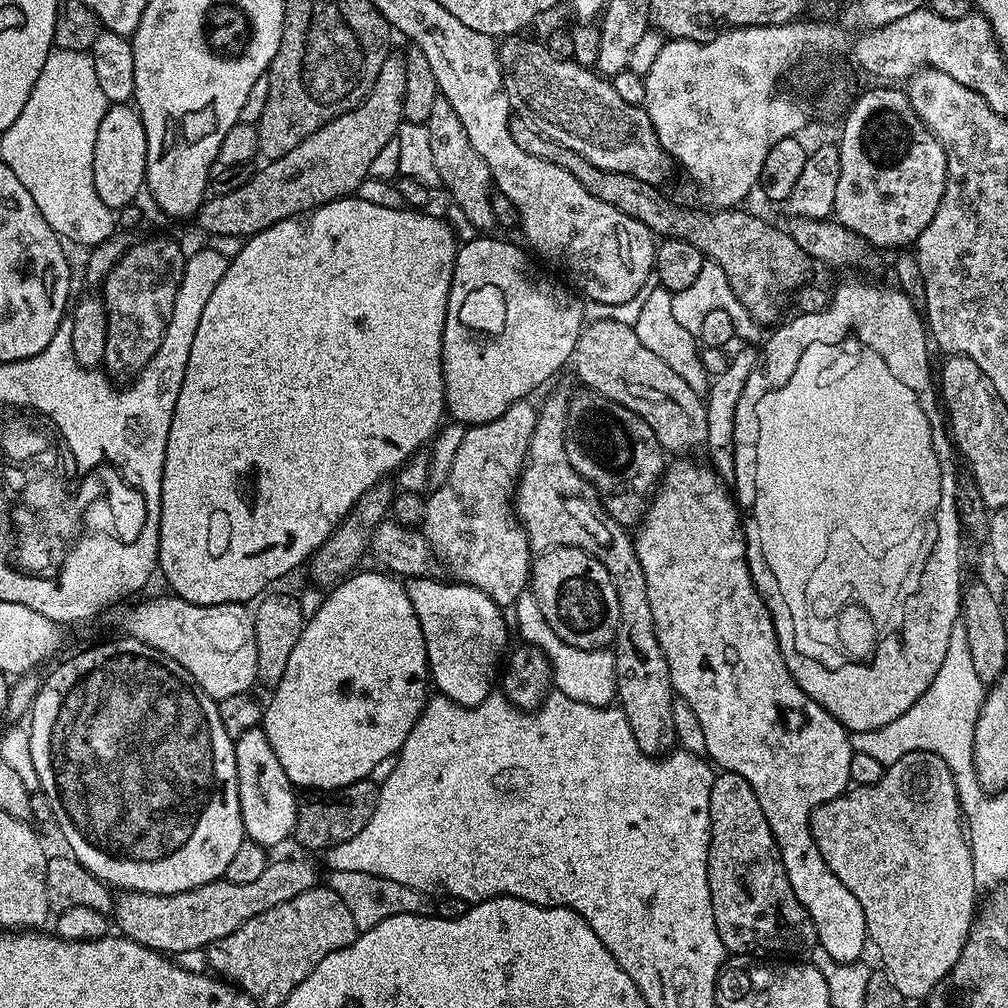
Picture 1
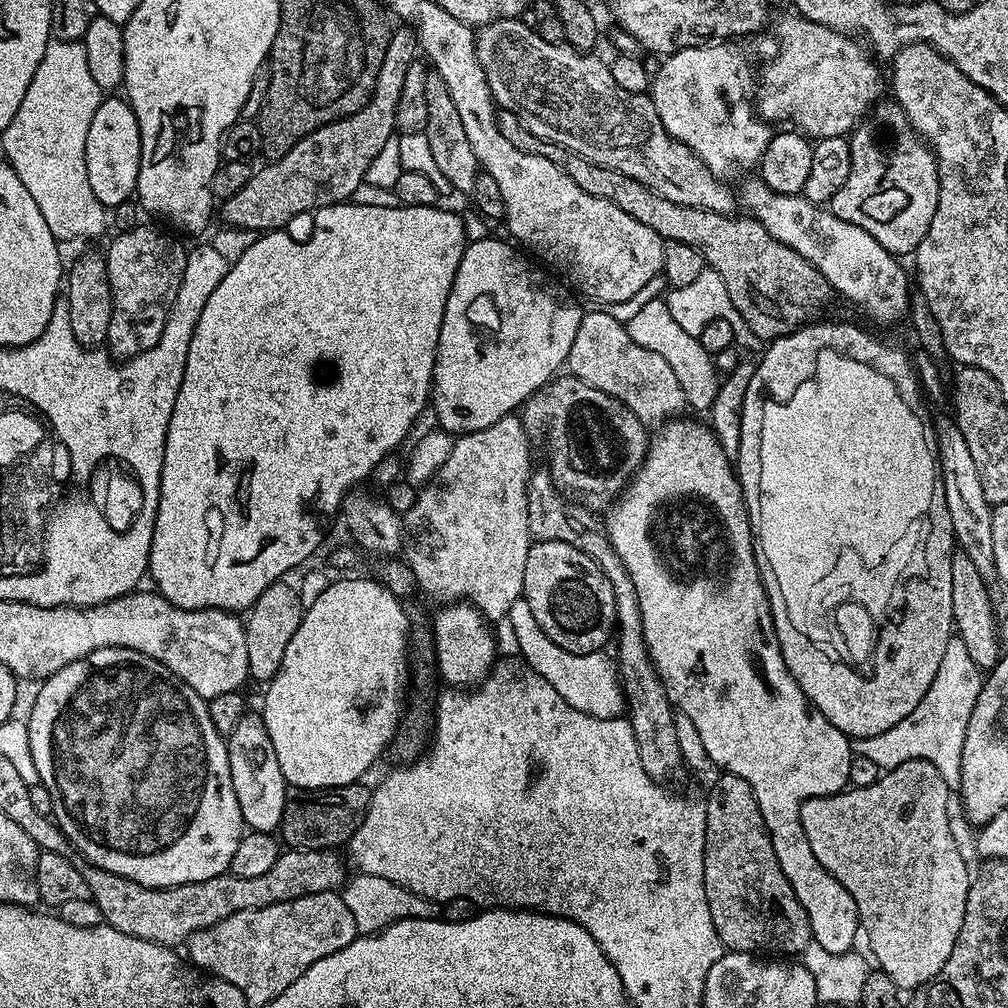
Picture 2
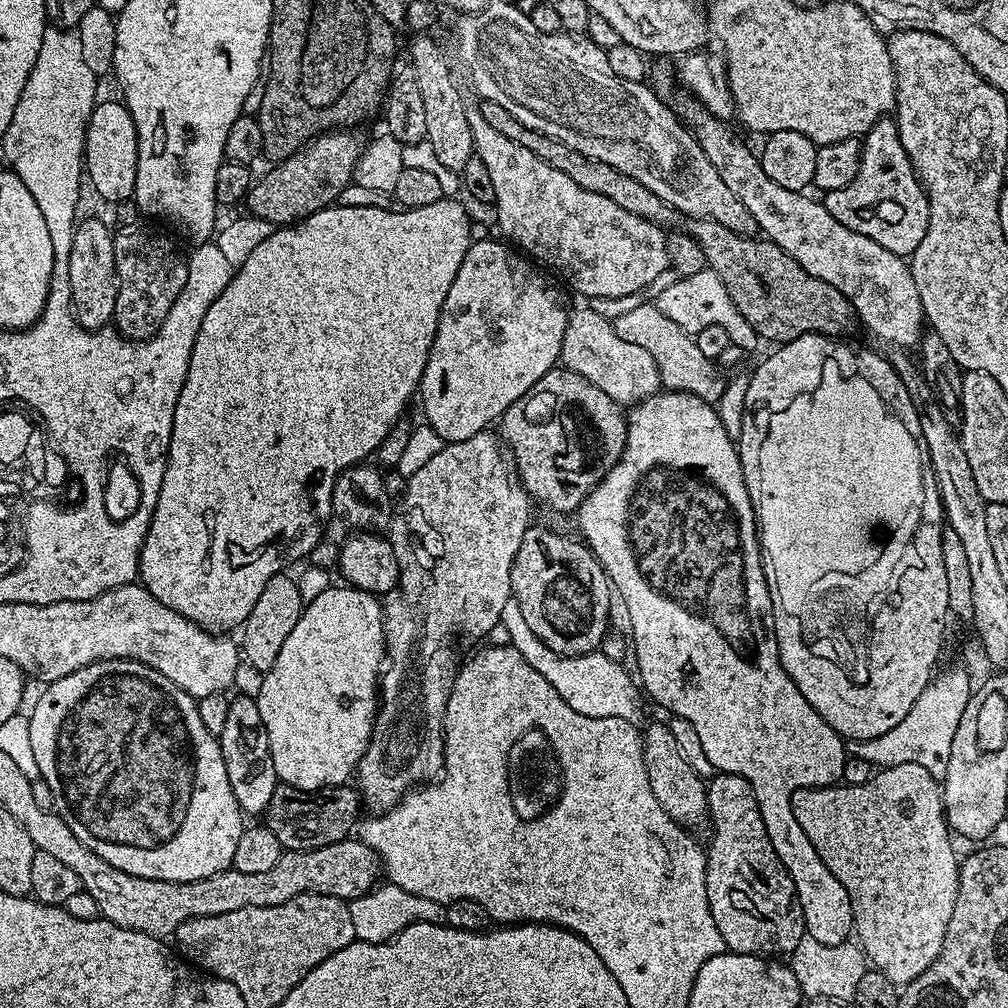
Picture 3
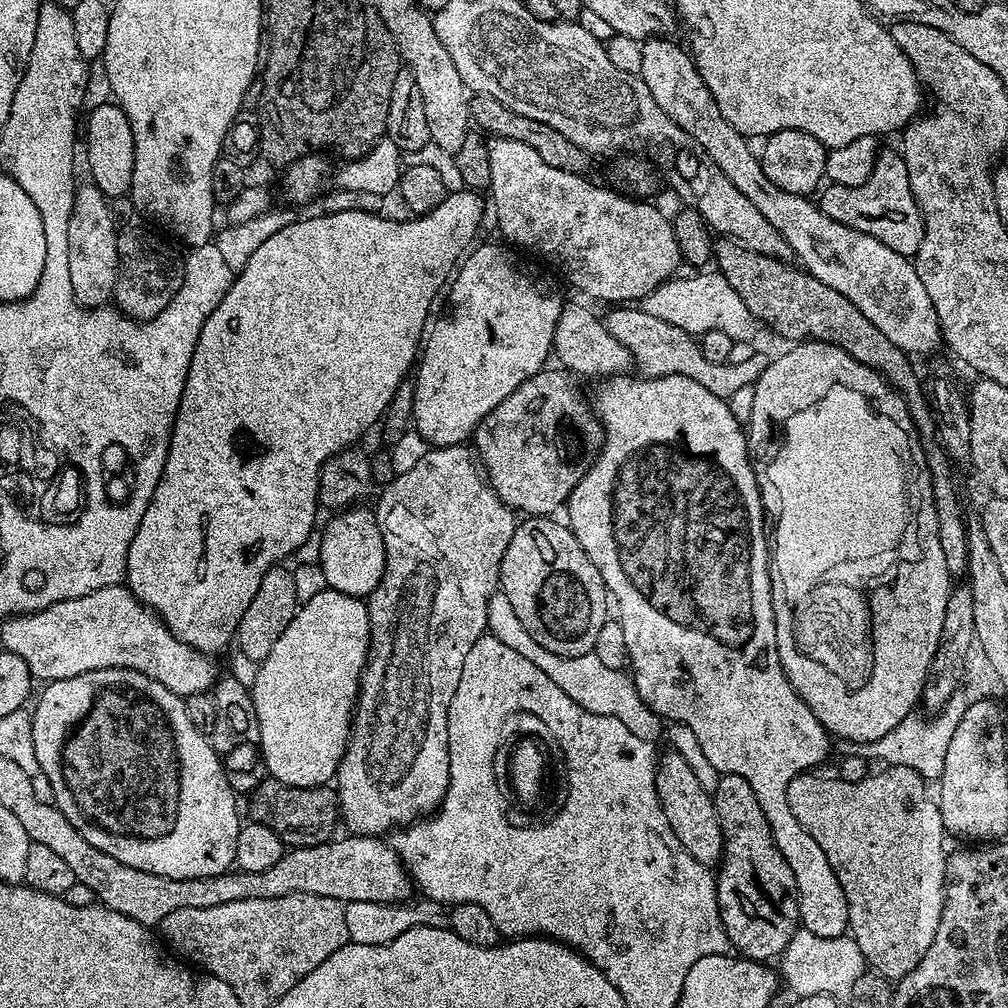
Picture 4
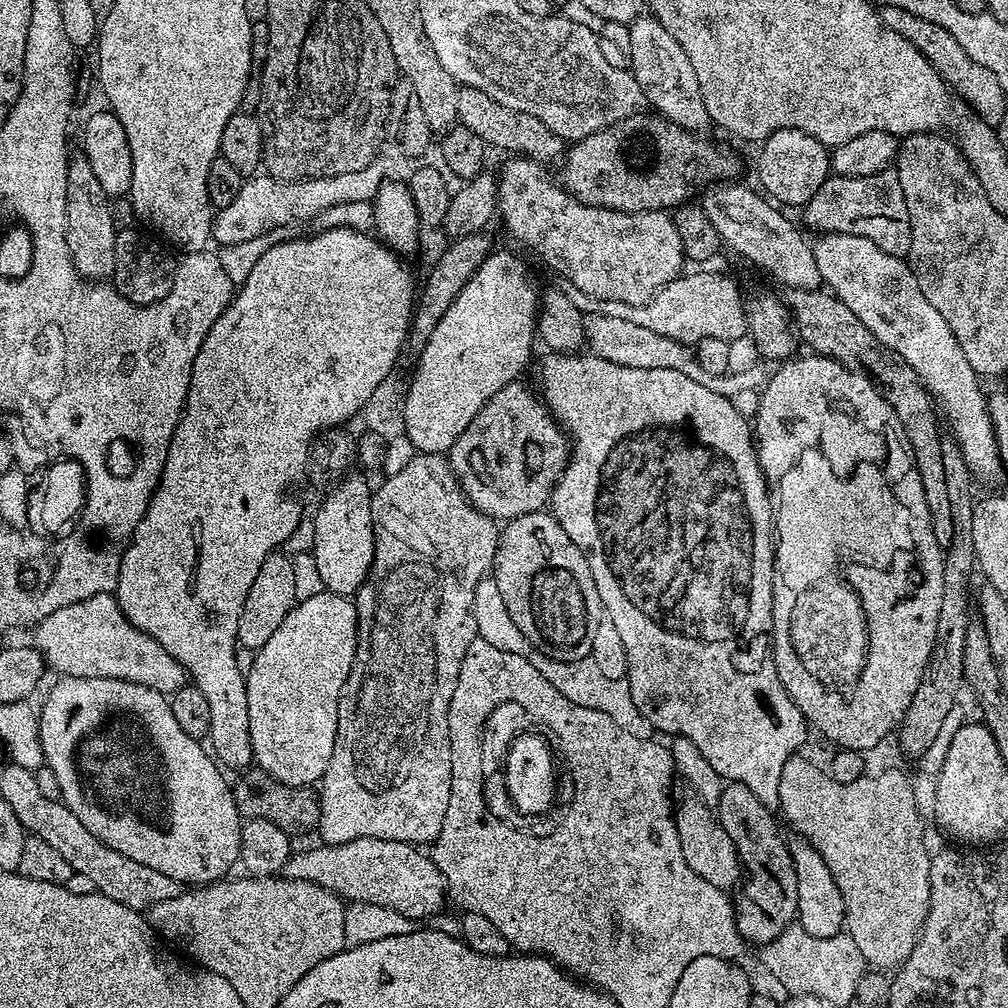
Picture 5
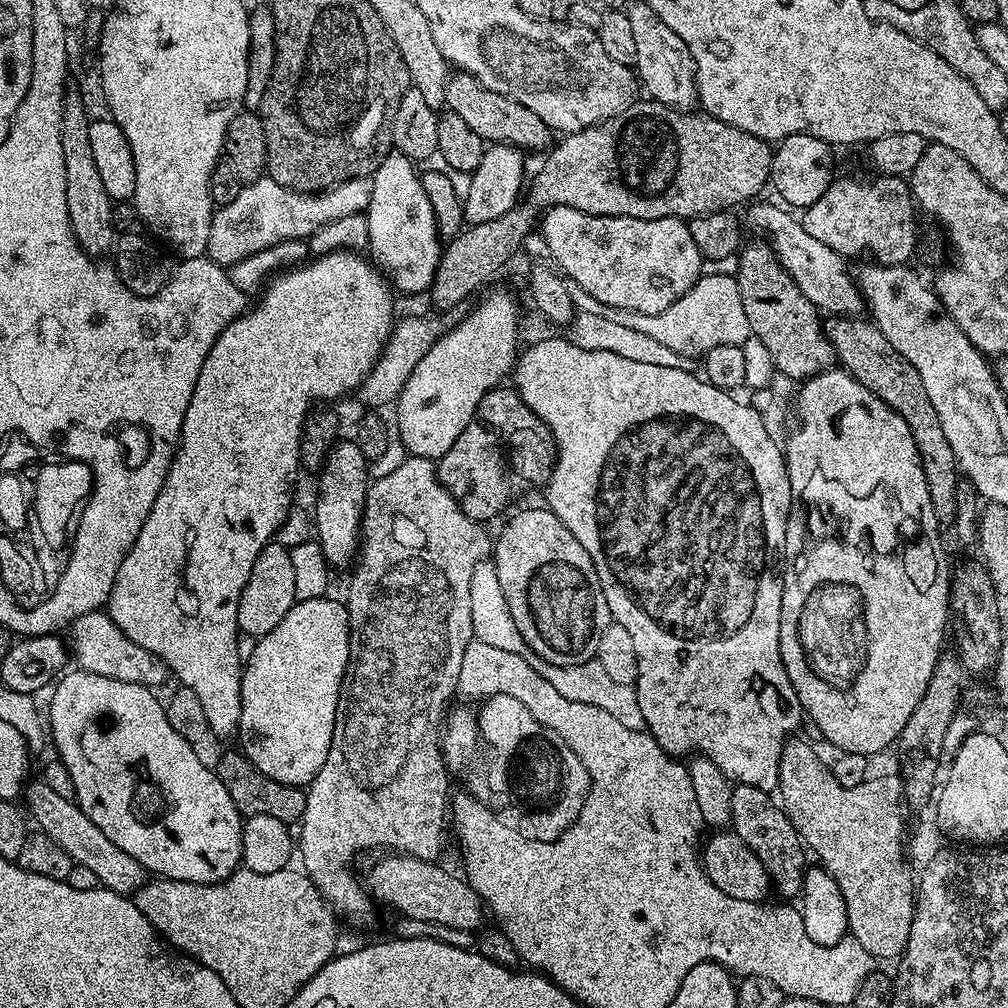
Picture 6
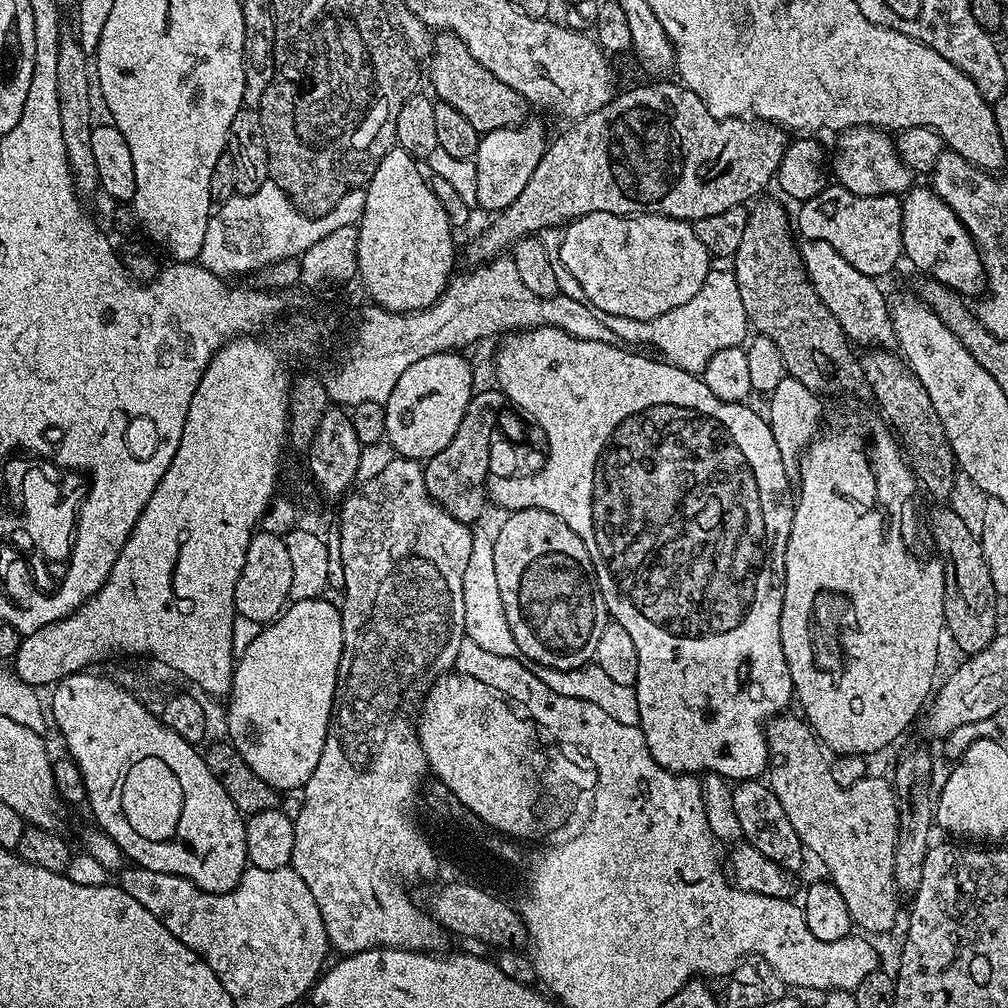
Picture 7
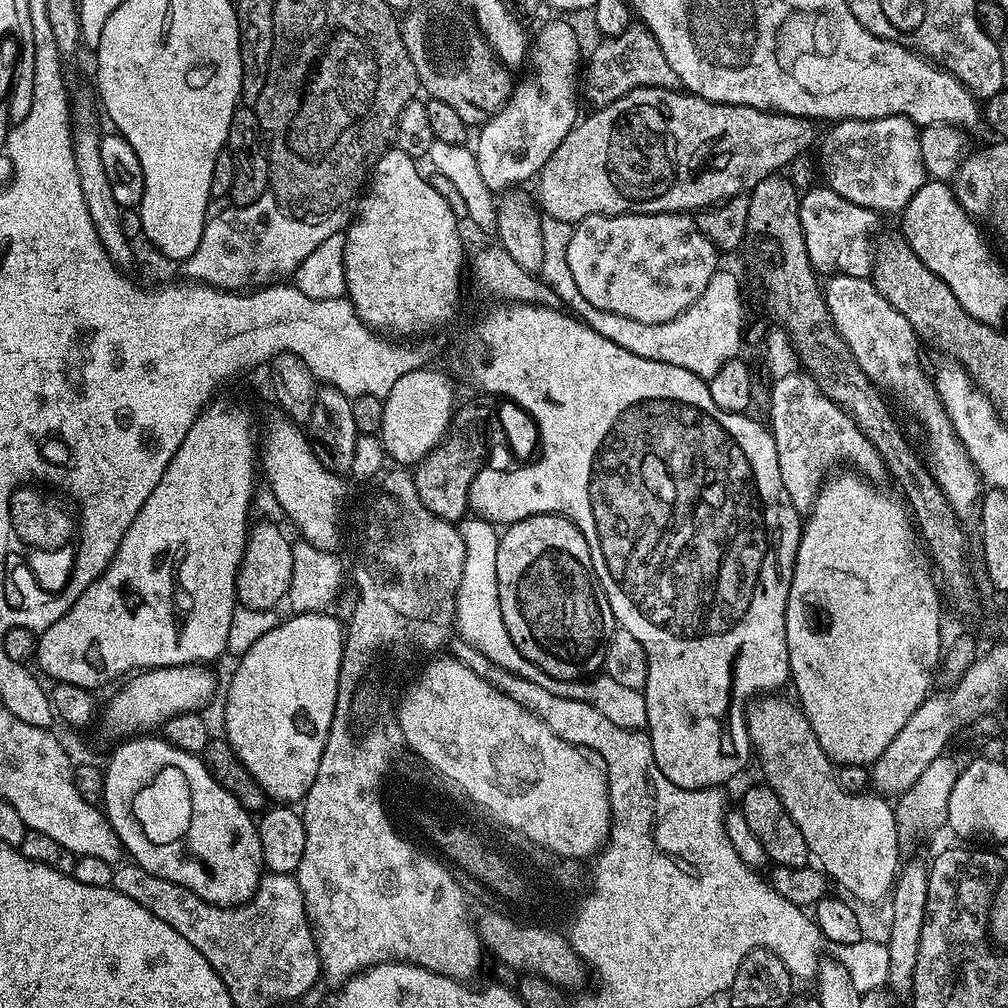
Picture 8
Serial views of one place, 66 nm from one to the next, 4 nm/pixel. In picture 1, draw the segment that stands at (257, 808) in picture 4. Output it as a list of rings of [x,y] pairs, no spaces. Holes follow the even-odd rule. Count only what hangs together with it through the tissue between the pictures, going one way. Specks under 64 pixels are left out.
[[[369,778],[347,784],[335,790],[312,790],[299,797],[296,806],[296,831],[294,840],[304,848],[321,848],[327,850],[349,840],[370,822],[374,806],[378,802],[380,789],[377,781]]]

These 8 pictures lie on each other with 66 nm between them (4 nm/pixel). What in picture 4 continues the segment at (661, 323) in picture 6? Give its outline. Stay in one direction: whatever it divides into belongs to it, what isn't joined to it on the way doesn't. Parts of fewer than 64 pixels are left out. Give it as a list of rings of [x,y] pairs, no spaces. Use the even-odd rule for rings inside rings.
[[[700,270],[692,274],[696,276],[684,276],[681,280],[676,280],[677,278],[665,280],[659,288],[655,288],[651,294],[644,297],[643,311],[689,334],[719,332],[724,328],[724,324],[720,324],[720,312],[728,312],[728,300],[732,300],[732,312],[740,312],[740,320],[753,320],[750,310],[746,310],[746,302],[742,302],[742,298],[734,294],[730,282],[726,282],[726,278],[715,271],[712,271],[713,273],[708,271],[712,270]]]

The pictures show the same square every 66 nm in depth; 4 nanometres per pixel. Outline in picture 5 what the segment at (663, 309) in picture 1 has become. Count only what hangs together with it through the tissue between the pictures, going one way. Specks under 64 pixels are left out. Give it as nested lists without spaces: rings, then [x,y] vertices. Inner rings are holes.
[[[588,316],[584,322],[584,339],[586,348],[591,355],[600,356],[610,362],[618,362],[622,366],[632,366],[642,370],[678,370],[678,374],[686,374],[686,378],[694,378],[706,390],[714,390],[714,394],[733,398],[742,390],[747,388],[759,389],[765,383],[766,372],[764,376],[763,367],[757,366],[751,368],[749,372],[734,372],[726,376],[718,374],[706,374],[702,366],[696,361],[696,353],[687,344],[679,344],[674,338],[666,338],[662,334],[654,334],[654,330],[646,330],[646,326],[637,326],[634,322],[625,322],[622,318],[606,318],[605,316]]]

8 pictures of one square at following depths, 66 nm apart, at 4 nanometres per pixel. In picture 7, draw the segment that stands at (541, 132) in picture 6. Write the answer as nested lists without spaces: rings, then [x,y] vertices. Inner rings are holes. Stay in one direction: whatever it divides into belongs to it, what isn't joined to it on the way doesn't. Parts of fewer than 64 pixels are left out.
[[[451,34],[437,35],[434,40],[435,60],[436,65],[432,68],[433,90],[431,89],[431,91],[439,99],[454,106],[454,110],[458,110],[458,114],[464,115],[470,121],[470,126],[474,126],[474,130],[483,134],[503,128],[514,128],[517,124],[523,124],[529,119],[530,105],[527,100],[522,98],[522,94],[518,94],[518,90],[510,90],[510,86],[506,86],[506,82],[498,82],[498,78],[494,78],[494,74],[490,74],[490,70],[486,70],[486,66],[482,66],[482,62],[478,62],[472,57],[468,47],[461,43],[458,37]]]

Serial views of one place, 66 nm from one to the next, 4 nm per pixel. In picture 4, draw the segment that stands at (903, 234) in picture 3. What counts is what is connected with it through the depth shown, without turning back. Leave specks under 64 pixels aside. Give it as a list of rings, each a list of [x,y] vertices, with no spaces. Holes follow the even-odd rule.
[[[881,151],[875,158],[875,168],[866,182],[853,188],[828,186],[818,207],[834,222],[858,230],[867,236],[878,238],[890,250],[909,258],[915,257],[924,237],[924,224],[920,211],[908,186],[904,157],[899,151]]]

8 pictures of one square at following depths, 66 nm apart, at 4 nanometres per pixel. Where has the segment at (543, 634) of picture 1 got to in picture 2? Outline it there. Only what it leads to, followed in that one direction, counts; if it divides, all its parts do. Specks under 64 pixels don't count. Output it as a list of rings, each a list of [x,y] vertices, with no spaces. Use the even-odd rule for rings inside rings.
[[[521,598],[510,606],[506,624],[512,627],[512,636],[524,655],[523,663],[537,672],[543,680],[550,682],[574,710],[582,710],[582,714],[590,714],[594,718],[610,718],[615,720],[623,717],[626,712],[626,697],[620,682],[617,665],[603,651],[599,652],[567,652],[562,650],[534,622],[534,614],[530,614],[530,606]]]

